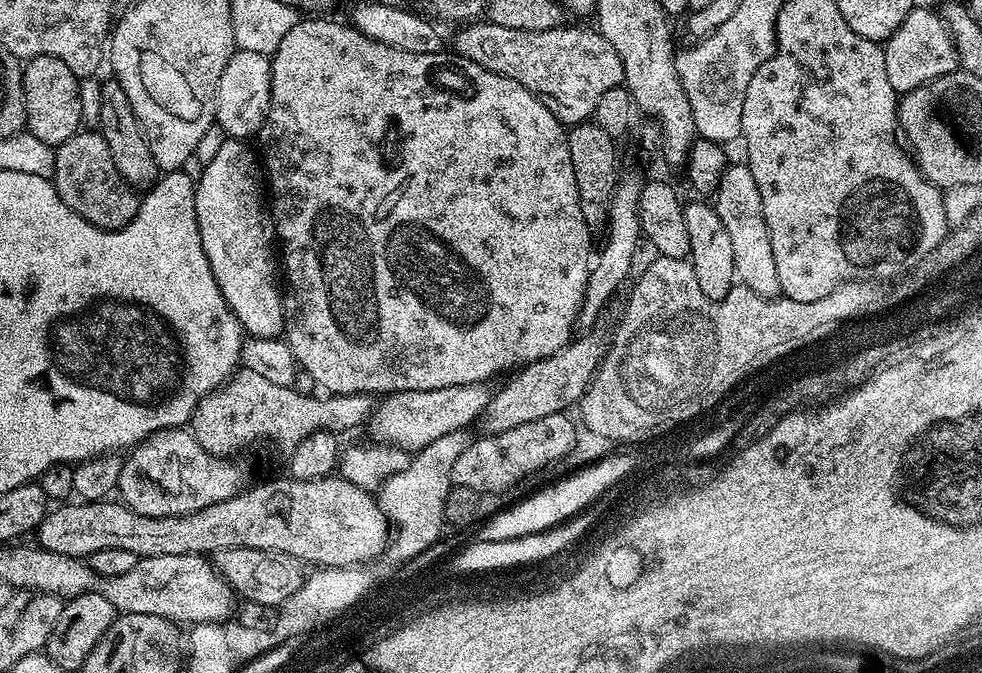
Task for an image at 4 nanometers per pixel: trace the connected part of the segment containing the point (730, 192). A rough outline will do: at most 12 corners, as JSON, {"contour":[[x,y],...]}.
{"contour":[[729,163],[714,207],[739,283],[775,298],[778,266],[754,174]]}

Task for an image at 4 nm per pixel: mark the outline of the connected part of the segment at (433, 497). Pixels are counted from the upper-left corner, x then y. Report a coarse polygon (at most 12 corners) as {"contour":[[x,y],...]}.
{"contour":[[467,431],[442,434],[379,485],[400,529],[397,555],[422,553],[444,522]]}

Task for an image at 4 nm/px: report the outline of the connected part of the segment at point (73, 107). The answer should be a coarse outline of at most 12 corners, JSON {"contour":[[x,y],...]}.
{"contour":[[53,56],[23,65],[27,131],[59,146],[82,128],[80,80]]}

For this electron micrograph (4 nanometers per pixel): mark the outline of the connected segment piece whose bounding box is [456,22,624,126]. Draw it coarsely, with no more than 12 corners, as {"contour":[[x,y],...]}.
{"contour":[[461,27],[457,54],[565,126],[623,85],[599,30]]}

